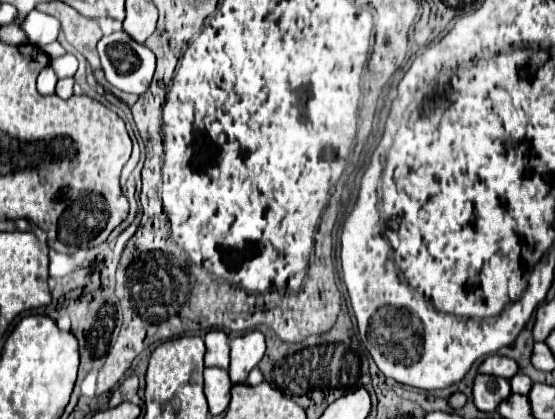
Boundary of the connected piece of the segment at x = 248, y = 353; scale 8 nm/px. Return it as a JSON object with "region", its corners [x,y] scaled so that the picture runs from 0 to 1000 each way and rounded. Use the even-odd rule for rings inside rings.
{"region":[[[463,788],[445,792],[416,811],[416,878],[413,897],[420,916],[438,916],[445,893],[470,864],[477,845],[477,802]]]}

